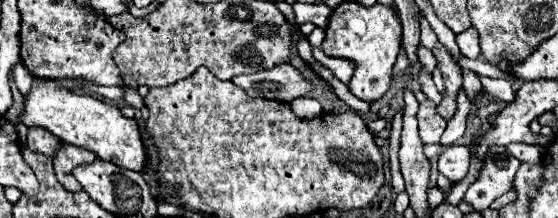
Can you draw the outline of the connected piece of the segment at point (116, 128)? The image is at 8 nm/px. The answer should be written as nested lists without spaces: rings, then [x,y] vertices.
[[[39,80],[31,84],[31,92],[23,96],[23,116],[19,122],[27,128],[39,126],[49,130],[65,144],[81,146],[95,152],[101,160],[109,160],[129,170],[143,170],[145,166],[145,148],[139,138],[139,128],[133,118],[123,118],[117,106],[95,100],[85,94],[73,94],[71,90],[61,88],[55,80]]]

